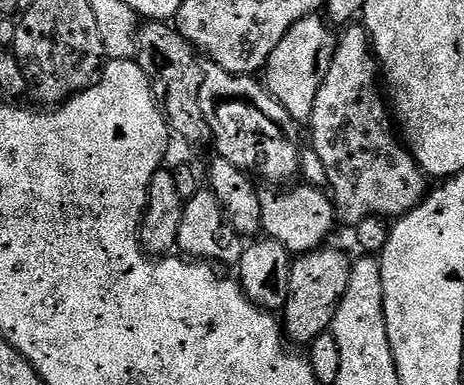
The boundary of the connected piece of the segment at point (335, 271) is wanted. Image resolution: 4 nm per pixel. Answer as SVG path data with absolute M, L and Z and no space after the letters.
M320 247L298 254L291 262L289 275L289 299L281 311L283 332L295 347L307 345L326 334L337 315L337 307L349 287L352 258L347 258L339 249Z

